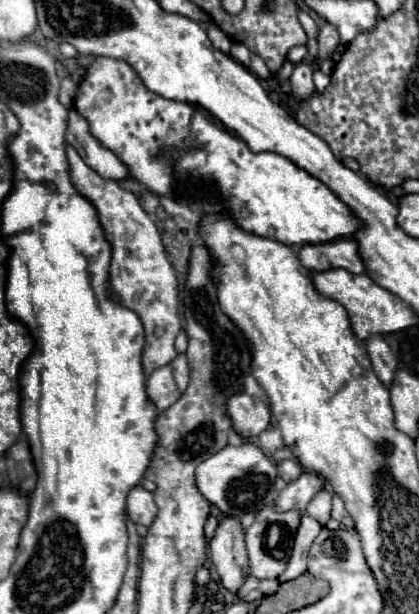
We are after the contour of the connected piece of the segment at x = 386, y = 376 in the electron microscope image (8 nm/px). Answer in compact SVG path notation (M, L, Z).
M380 335L368 337L366 349L368 349L370 361L372 361L372 369L376 371L378 379L390 389L390 387L392 387L394 373L396 373L396 369L398 369L394 353L390 351L390 347L386 345L386 341L384 341Z

